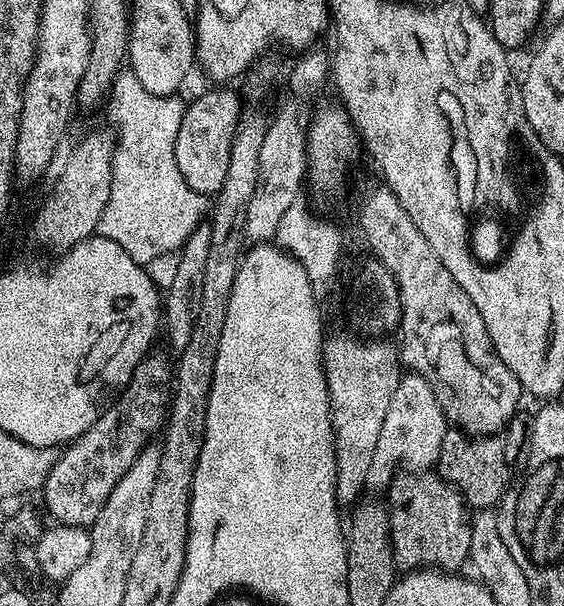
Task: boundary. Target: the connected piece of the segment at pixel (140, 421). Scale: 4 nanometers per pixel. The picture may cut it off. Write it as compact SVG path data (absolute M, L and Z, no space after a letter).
M150 352L133 370L131 380L115 401L102 413L87 432L83 432L64 447L57 462L45 477L45 506L54 523L62 526L91 528L107 498L119 480L135 464L153 438L162 433L167 422L171 387L175 377L175 366L165 354Z

